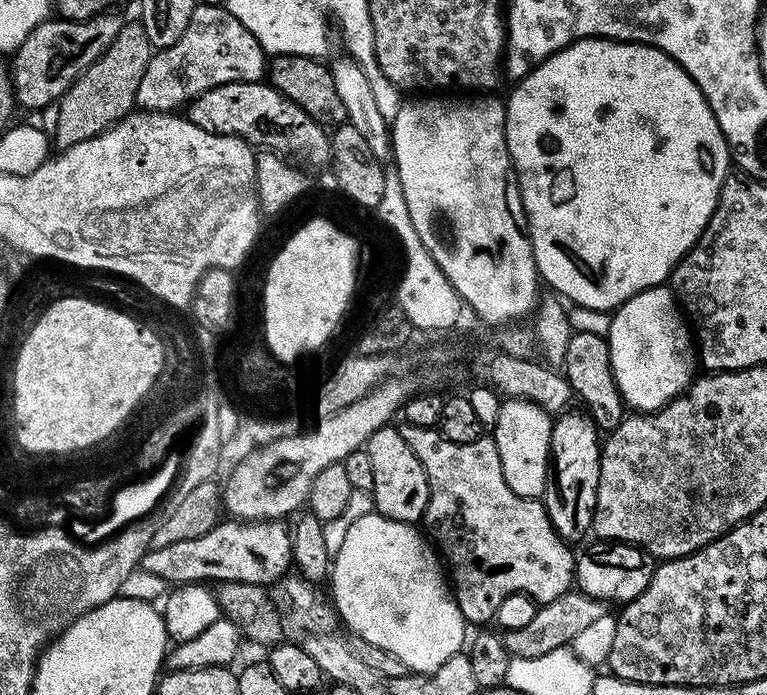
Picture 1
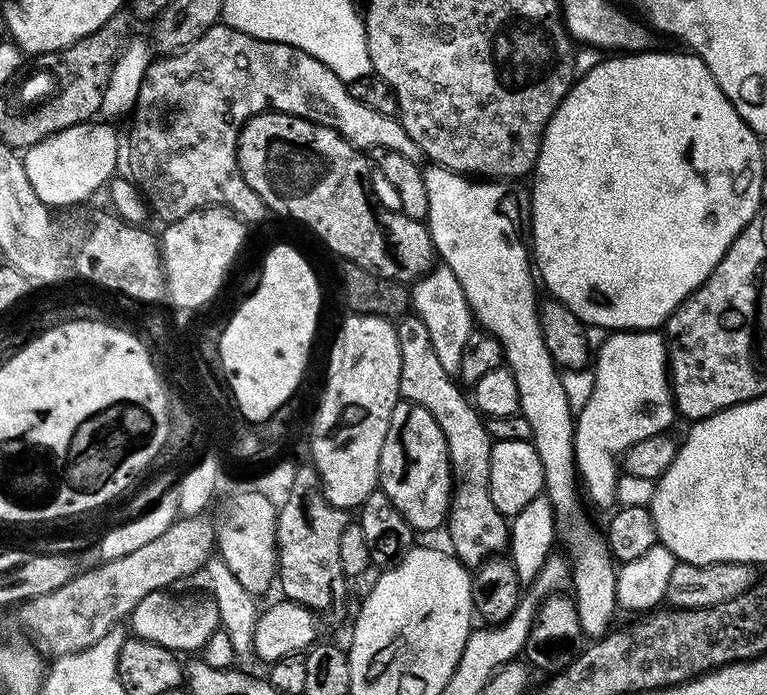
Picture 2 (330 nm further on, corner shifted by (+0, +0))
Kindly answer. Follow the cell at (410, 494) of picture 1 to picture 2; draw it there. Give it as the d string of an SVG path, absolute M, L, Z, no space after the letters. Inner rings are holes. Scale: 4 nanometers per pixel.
M403 398L397 402L394 414L390 414L390 430L386 430L386 442L382 442L382 458L378 458L378 470L378 488L386 494L413 530L421 534L445 527L448 509L452 507L454 473L452 461L448 459L448 447L442 434L442 426L434 422L434 417L431 416L430 410L426 410L426 406L418 406Z

